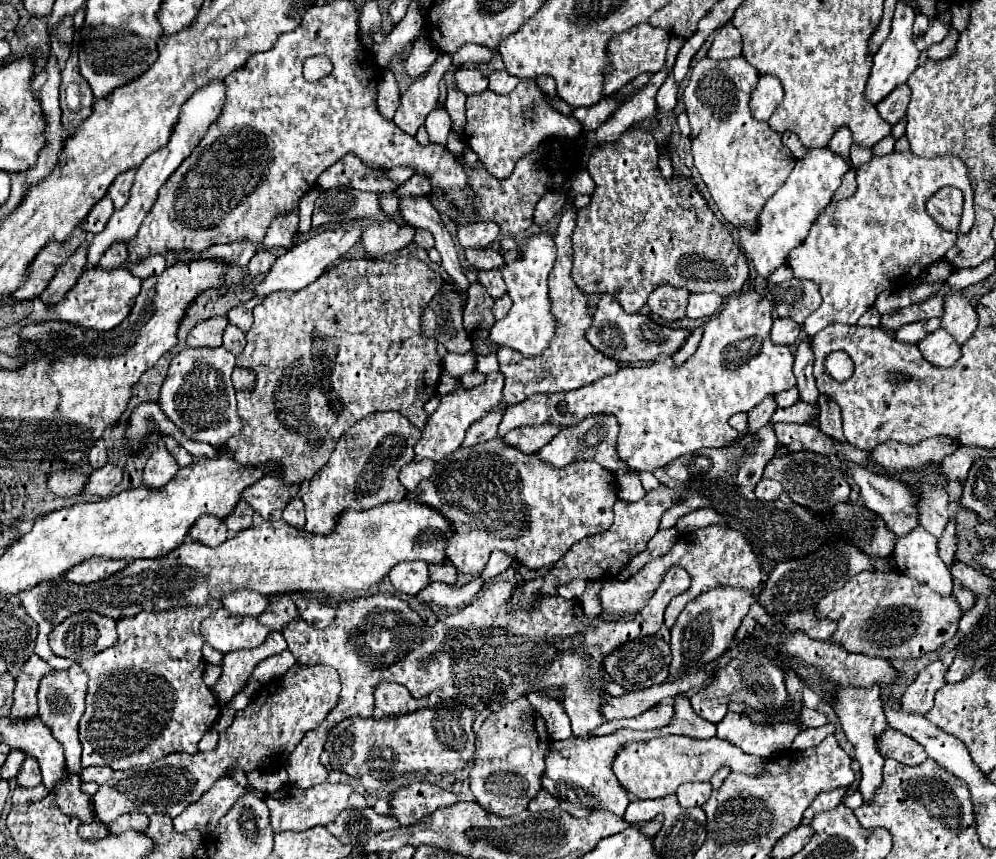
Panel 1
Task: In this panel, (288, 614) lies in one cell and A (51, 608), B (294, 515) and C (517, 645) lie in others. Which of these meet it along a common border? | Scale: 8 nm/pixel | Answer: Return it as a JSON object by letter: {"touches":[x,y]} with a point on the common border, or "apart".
{"A":{"touches":[278,594]},"B":"apart","C":{"touches":[289,622]}}

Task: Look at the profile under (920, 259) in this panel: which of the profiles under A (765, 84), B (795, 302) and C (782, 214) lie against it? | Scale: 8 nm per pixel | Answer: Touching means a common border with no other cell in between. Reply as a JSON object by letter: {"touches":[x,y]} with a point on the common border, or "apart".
{"A":"apart","B":{"touches":[818,291]},"C":{"touches":[807,233]}}

